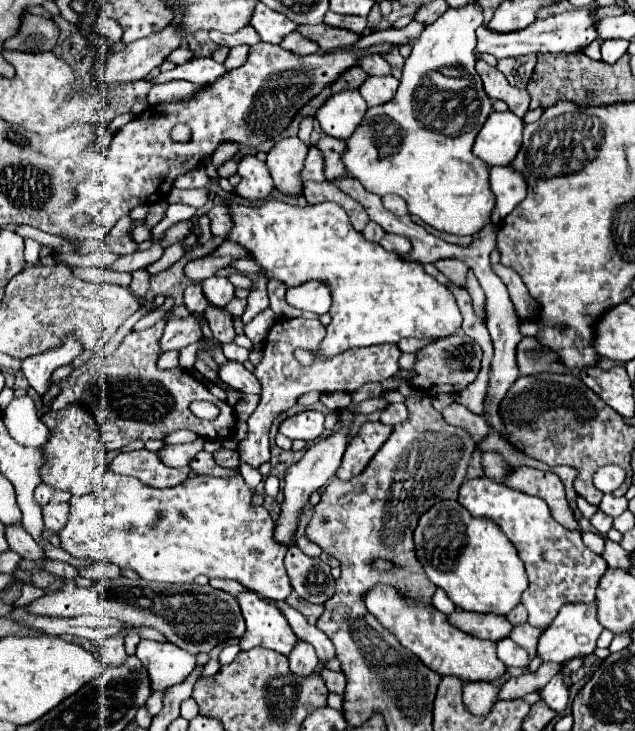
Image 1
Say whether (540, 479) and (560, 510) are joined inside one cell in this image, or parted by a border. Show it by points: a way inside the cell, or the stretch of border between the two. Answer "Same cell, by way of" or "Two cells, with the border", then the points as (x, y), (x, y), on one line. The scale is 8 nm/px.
Same cell, by way of (550, 496)

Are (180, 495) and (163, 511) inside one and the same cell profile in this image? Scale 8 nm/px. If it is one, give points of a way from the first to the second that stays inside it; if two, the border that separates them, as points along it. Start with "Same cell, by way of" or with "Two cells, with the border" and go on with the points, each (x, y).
Same cell, by way of (177, 502)

